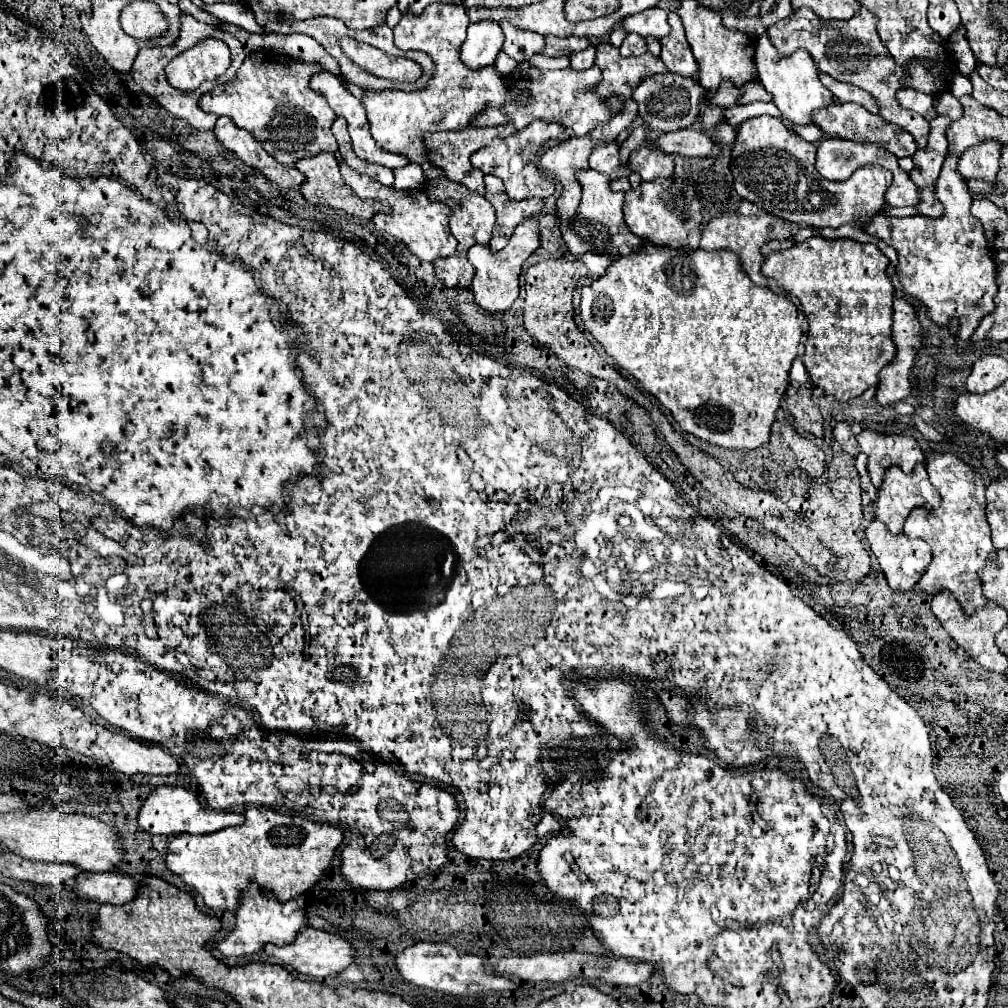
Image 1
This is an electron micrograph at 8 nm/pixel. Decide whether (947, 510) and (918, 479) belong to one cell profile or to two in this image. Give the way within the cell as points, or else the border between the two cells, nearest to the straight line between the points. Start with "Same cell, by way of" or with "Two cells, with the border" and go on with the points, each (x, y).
Two cells, with the border (903, 532), (906, 519), (914, 507), (929, 506), (929, 508), (936, 508), (940, 504), (940, 494), (932, 485), (926, 467)

